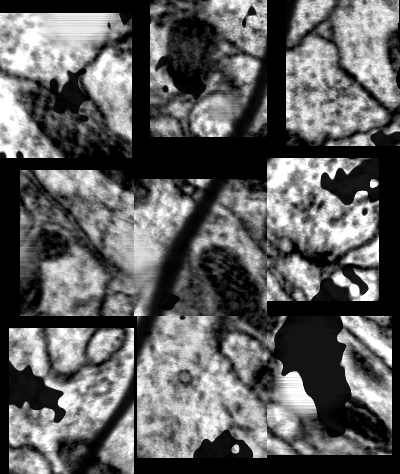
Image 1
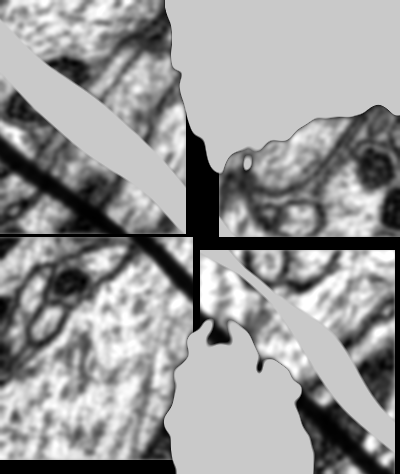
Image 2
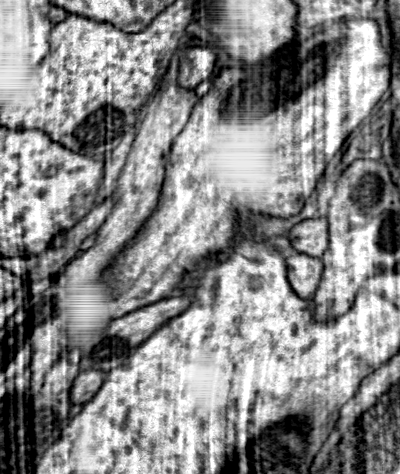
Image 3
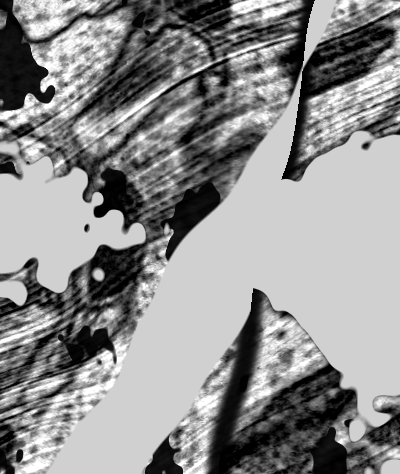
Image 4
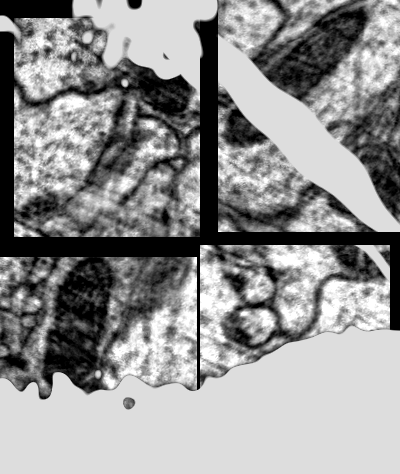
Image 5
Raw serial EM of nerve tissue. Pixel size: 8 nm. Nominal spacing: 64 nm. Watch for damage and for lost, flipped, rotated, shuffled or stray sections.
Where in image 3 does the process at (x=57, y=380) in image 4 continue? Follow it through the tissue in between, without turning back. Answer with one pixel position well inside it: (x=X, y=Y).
(x=88, y=382)

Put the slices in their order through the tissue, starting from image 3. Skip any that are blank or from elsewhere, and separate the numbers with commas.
3, 2, 1, 5, 4

